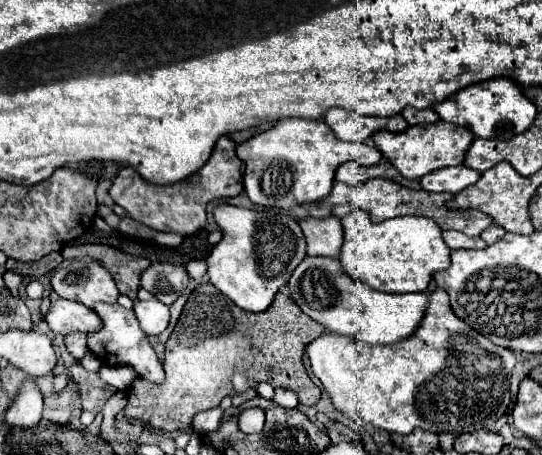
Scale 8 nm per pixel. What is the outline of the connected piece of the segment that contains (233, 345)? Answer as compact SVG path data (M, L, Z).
M210 282L200 284L190 294L180 320L166 342L166 380L162 384L154 384L146 378L136 378L136 382L132 382L126 390L128 402L122 412L128 418L138 418L148 424L156 420L152 426L166 432L188 432L192 430L192 420L198 412L218 406L222 398L230 394L230 378L234 372L244 372L252 378L252 370L254 382L268 382L274 388L294 390L300 404L314 406L320 400L320 388L308 378L302 356L308 342L316 340L324 332L324 326L302 314L294 300L282 292L278 292L270 310L262 314L246 314L228 298L222 298Z

